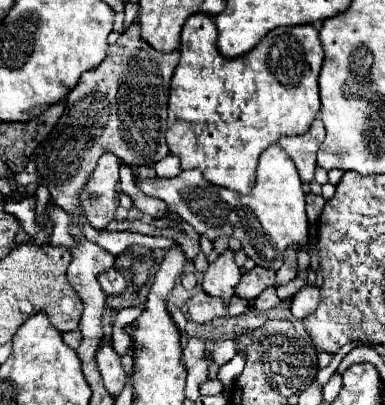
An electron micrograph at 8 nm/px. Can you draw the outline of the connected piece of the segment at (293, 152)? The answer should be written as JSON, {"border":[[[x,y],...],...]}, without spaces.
{"border":[[[316,119],[304,135],[286,135],[280,137],[280,147],[294,159],[294,165],[300,173],[300,179],[310,183],[316,169],[316,151],[324,141],[324,123]]]}

